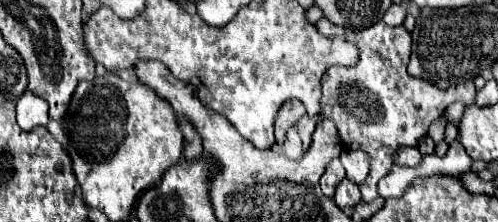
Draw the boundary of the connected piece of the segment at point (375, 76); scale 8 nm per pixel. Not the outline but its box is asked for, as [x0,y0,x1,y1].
[317,19,475,203]

